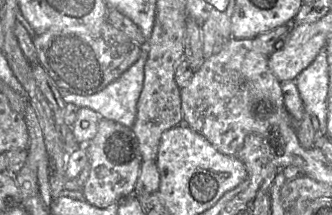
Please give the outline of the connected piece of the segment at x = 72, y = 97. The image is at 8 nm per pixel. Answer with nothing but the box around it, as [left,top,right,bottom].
[60,41,148,128]

